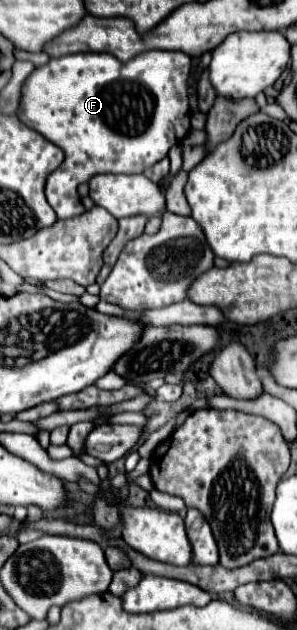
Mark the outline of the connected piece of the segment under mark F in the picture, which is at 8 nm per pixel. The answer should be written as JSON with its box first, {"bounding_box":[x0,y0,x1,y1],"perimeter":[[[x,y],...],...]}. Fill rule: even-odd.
{"bounding_box":[17,51,191,219],"perimeter":[[[143,51],[137,59],[121,63],[105,53],[73,53],[37,67],[23,83],[17,117],[31,129],[37,129],[51,143],[65,151],[65,161],[47,177],[45,195],[59,219],[81,215],[85,207],[79,201],[77,187],[97,173],[143,173],[143,169],[161,161],[173,145],[189,133],[187,79],[191,57],[183,51]]]}

